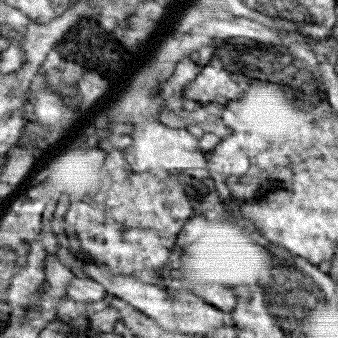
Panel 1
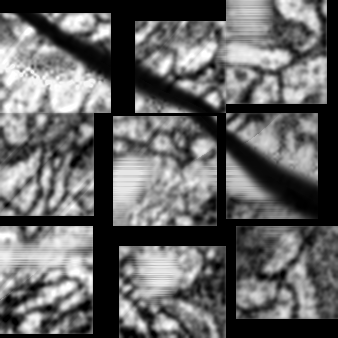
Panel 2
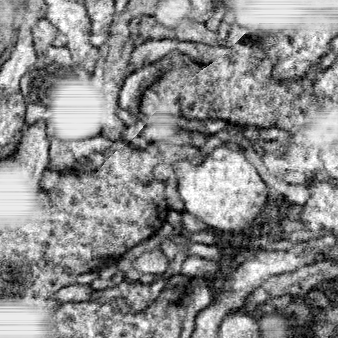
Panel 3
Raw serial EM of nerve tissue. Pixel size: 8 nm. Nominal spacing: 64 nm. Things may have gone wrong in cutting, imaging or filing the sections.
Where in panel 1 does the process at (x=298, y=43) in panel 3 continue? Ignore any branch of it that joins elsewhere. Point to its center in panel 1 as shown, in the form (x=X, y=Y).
(x=215, y=86)

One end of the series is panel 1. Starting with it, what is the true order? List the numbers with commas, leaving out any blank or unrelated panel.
1, 2, 3

